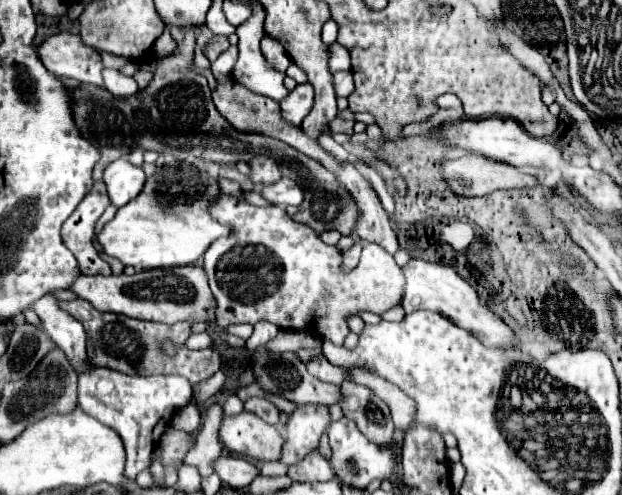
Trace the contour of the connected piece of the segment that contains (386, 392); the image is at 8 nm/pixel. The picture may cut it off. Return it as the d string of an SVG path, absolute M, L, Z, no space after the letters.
M352 368L350 370L350 378L358 384L366 384L368 388L376 390L378 394L382 394L382 398L388 402L390 410L392 410L392 418L398 430L404 430L412 416L414 416L414 400L410 400L404 392L400 392L394 384L382 380L380 376L376 376L374 372L366 372L360 368Z

